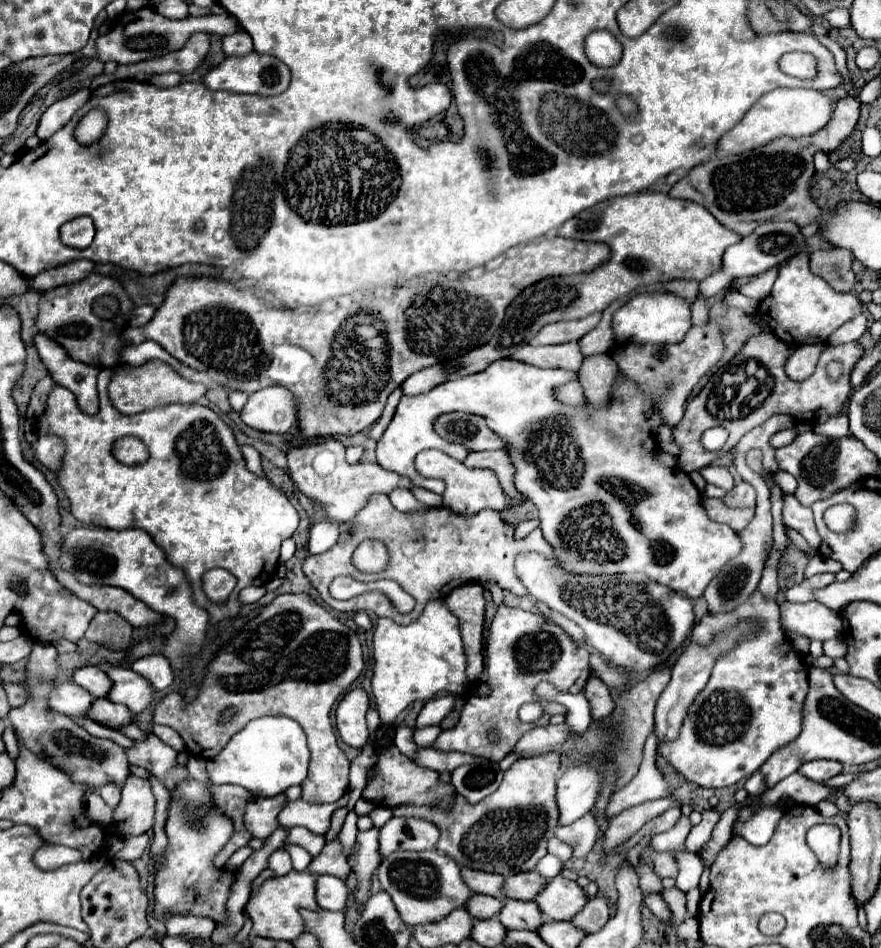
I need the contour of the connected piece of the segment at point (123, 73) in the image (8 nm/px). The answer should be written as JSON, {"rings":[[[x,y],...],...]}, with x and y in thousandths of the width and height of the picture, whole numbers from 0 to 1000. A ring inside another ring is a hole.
{"rings":[[[219,35],[205,54],[199,54],[199,56],[192,56],[192,58],[185,58],[178,62],[160,64],[153,69],[135,69],[133,75],[127,79],[117,77],[109,80],[102,94],[109,94],[132,84],[153,83],[156,77],[167,77],[167,79],[190,77],[190,75],[219,77],[233,62],[235,54],[237,54],[237,37],[235,35]]]}

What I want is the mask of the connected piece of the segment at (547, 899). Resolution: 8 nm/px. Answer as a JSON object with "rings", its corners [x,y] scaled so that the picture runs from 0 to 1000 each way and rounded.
{"rings":[[[637,923],[621,929],[621,936],[612,942],[612,959],[621,969],[628,972],[648,972],[664,955],[669,946],[653,929],[646,929]]]}

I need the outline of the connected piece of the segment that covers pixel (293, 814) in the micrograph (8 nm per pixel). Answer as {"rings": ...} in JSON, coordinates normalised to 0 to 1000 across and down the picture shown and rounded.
{"rings":[[[394,838],[378,848],[358,848],[348,847],[344,843],[337,843],[337,845],[326,843],[326,849],[317,858],[317,868],[321,872],[344,870],[355,879],[369,880],[375,874],[378,857],[383,852],[392,851],[395,845]]]}

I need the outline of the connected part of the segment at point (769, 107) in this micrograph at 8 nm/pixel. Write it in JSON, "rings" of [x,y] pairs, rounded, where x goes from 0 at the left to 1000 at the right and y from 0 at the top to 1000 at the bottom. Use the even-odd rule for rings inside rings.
{"rings":[[[884,92],[875,98],[868,98],[850,117],[848,121],[830,136],[825,138],[816,149],[816,159],[823,161],[846,161],[857,155],[871,153],[884,145],[914,145],[923,142],[932,134],[936,134],[943,126],[943,115],[948,113],[948,102],[941,102],[932,96],[923,94],[898,94],[898,92]]]}

